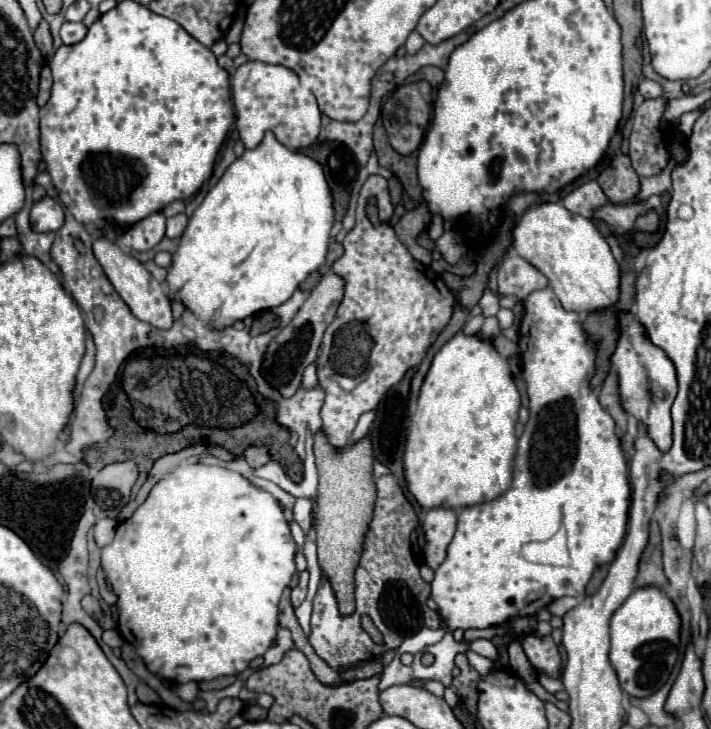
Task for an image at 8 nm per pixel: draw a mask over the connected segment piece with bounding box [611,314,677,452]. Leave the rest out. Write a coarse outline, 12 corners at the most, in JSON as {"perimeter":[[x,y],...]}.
{"perimeter":[[633,314],[611,356],[623,406],[671,448],[675,366]]}

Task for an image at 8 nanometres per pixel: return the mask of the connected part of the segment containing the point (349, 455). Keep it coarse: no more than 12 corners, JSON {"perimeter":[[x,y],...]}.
{"perimeter":[[315,434],[317,548],[341,614],[375,506],[369,434]]}

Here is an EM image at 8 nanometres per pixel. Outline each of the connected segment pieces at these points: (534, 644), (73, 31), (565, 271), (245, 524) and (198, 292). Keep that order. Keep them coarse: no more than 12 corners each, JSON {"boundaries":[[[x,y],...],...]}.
{"boundaries":[[[529,634],[523,650],[535,670],[561,678],[561,654],[551,636]],[[65,22],[61,26],[63,44],[77,44],[85,38],[83,22]],[[531,204],[511,250],[563,308],[619,298],[619,264],[589,218]],[[181,464],[101,550],[119,634],[177,684],[277,634],[297,544]],[[267,132],[189,218],[169,298],[211,328],[325,262],[323,166]]]}

